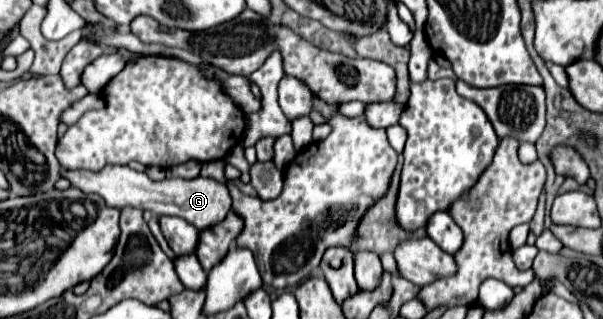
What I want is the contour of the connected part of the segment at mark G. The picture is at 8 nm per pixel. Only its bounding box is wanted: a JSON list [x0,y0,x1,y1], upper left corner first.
[60,165,232,231]

